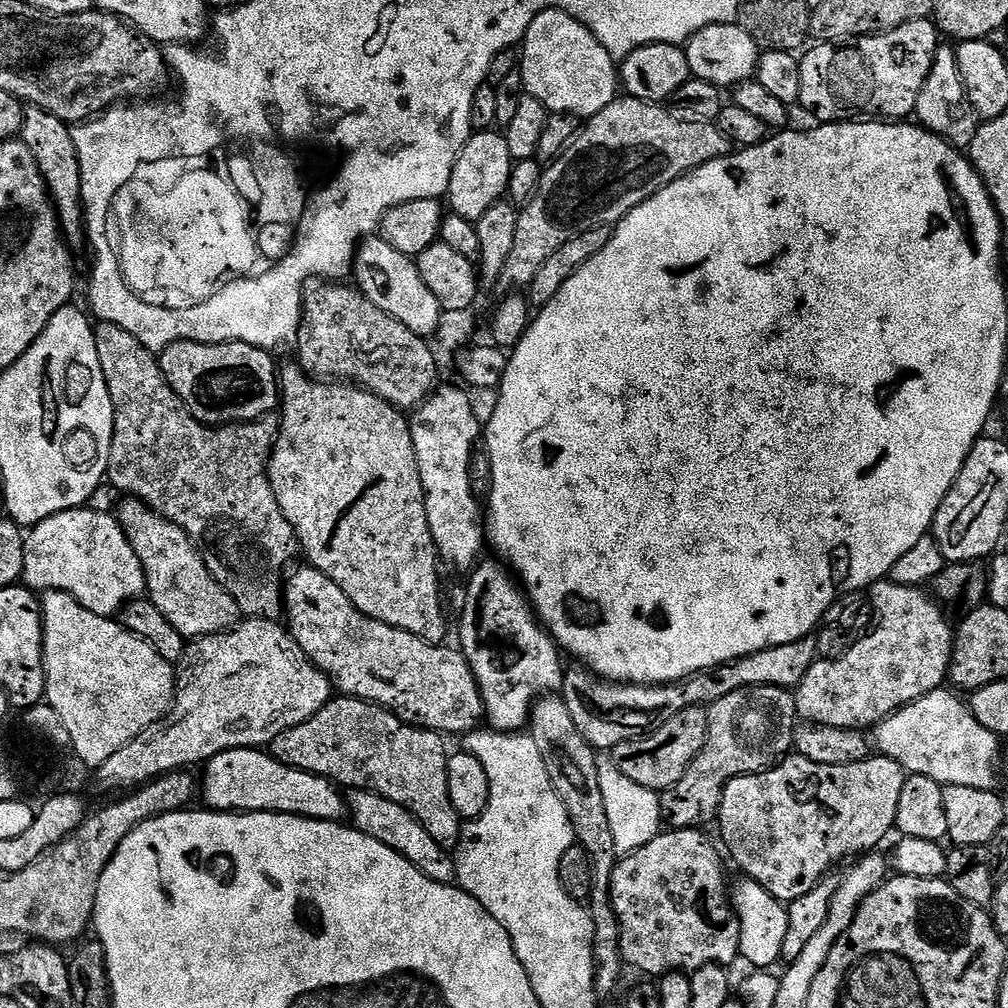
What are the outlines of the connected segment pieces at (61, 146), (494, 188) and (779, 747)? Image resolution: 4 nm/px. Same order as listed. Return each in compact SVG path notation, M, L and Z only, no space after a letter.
M31 106L24 109L24 121L19 139L32 148L38 162L38 170L44 175L48 195L56 208L56 217L60 220L60 230L69 245L84 244L86 225L84 223L84 200L82 199L82 182L80 181L80 163L78 150L74 146L72 128L62 118L50 114L41 108Z
M496 130L473 131L454 162L450 186L446 193L447 207L467 220L480 220L482 214L490 210L490 206L501 203L507 197L513 163L510 146L506 146L503 134Z
M758 686L757 688L734 690L734 694L726 694L726 698L718 698L718 702L707 705L706 711L708 713L708 733L698 758L690 762L686 774L678 778L673 788L659 793L660 815L669 829L708 826L704 824L710 823L711 820L713 823L720 815L720 796L731 780L739 776L749 776L751 772L766 772L770 768L775 768L794 748L798 727L796 698L787 688Z

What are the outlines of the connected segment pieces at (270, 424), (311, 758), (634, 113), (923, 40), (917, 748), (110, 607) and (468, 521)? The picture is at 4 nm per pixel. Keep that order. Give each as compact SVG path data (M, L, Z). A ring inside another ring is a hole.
M103 322L95 325L96 345L98 346L98 362L102 362L102 374L106 378L106 386L110 390L110 398L114 406L114 434L112 435L112 445L110 446L110 458L108 459L107 483L113 484L118 491L124 492L125 497L133 500L140 500L147 508L153 508L160 516L165 516L170 522L177 524L183 532L188 535L192 543L200 549L200 557L206 562L210 574L222 585L226 591L238 602L241 613L248 618L259 618L261 620L276 620L279 612L282 612L282 577L285 575L284 567L295 558L298 553L298 541L296 531L286 522L282 510L278 506L278 498L272 489L272 483L268 477L268 458L272 455L272 446L280 435L280 417L273 414L263 416L261 420L255 422L245 422L243 424L226 424L223 426L213 426L203 424L190 414L190 410L174 394L174 390L166 382L166 378L160 369L159 359L134 334L126 334L122 326L114 326Z
M337 695L329 700L327 706L318 710L306 722L278 734L270 745L270 754L278 762L291 768L306 770L310 774L318 774L322 778L344 790L366 790L378 794L382 798L390 798L390 802L398 802L438 842L442 847L455 849L462 831L462 821L458 810L450 802L450 786L448 785L448 757L450 748L444 745L445 737L428 728L415 728L401 720L391 708L382 704L371 704L368 700L360 700L356 696Z
M627 94L621 95L619 98L612 100L610 106L606 106L606 110L598 110L598 114L587 117L586 123L576 133L576 137L572 139L571 144L561 152L557 160L551 161L541 171L540 185L538 190L532 196L527 204L519 209L520 217L518 218L518 234L514 238L514 247L510 249L510 258L506 258L506 266L500 275L499 287L504 290L524 290L529 284L534 282L534 274L538 274L538 270L542 270L542 266L546 262L546 258L550 258L550 254L554 254L566 242L570 242L575 236L582 235L592 228L606 228L619 224L620 219L626 214L630 214L630 210L634 210L642 202L646 202L658 190L665 188L667 184L673 184L675 180L680 179L687 172L692 172L698 166L702 166L711 160L717 160L723 156L729 155L733 151L734 145L732 141L726 137L716 127L715 123L707 124L706 122L694 122L693 120L684 119L683 115L677 114L675 111L667 112L667 107L661 106L656 102L646 100L636 100Z
M926 19L906 22L875 36L857 36L851 42L820 42L812 46L816 48L809 47L800 60L802 90L799 107L817 116L820 122L852 122L857 118L883 118L888 122L900 122L911 117L916 111L922 82L926 82L930 66L934 66L934 54L938 47L936 36L938 29L935 23Z
M942 687L899 708L875 725L875 751L901 764L905 773L926 775L941 785L995 789L996 771L1000 768L1001 737L986 730L986 726L974 718L971 707L959 698L955 691Z
M92 506L59 512L27 529L22 580L37 594L69 592L86 610L109 618L123 613L124 605L131 600L141 599L148 587L142 562L138 562L138 554L134 554L134 546L130 546L119 520L111 511L95 512Z
M437 387L432 395L411 413L412 441L414 454L418 458L418 474L422 478L426 518L430 522L430 534L436 543L441 561L463 574L471 573L481 559L480 547L486 544L486 528L482 523L482 504L472 497L472 447L482 436L482 420L476 417L472 400L463 392L465 389Z

